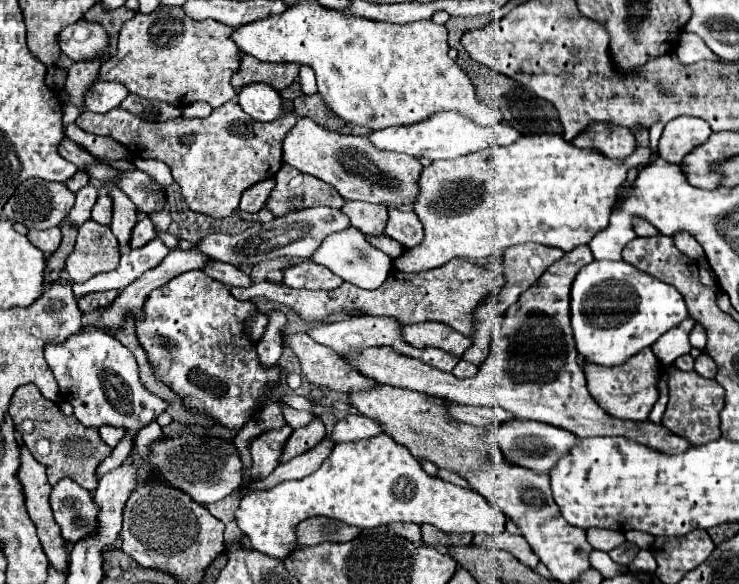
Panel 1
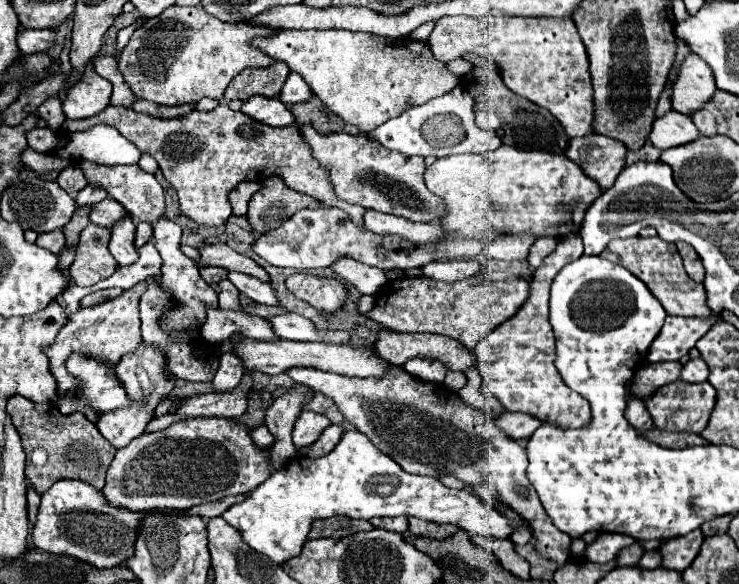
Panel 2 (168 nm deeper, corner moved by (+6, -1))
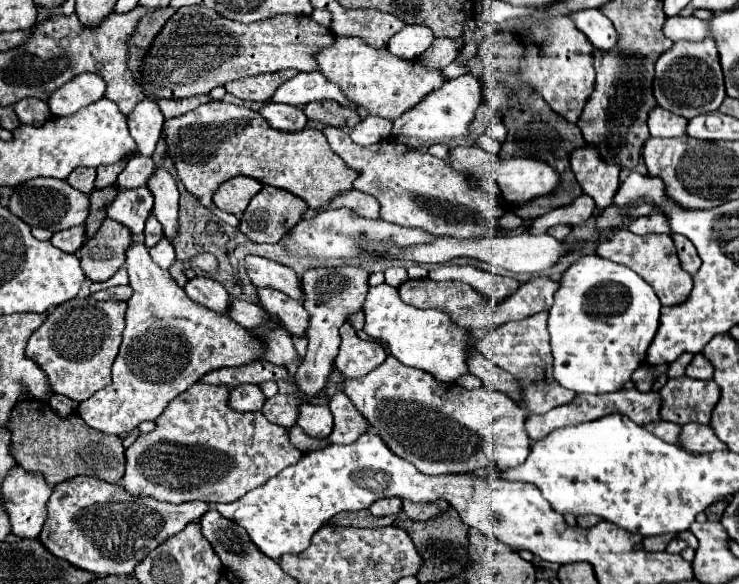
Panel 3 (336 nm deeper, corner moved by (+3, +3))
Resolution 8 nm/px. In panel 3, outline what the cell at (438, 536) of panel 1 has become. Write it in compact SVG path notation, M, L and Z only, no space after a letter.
M404 501L404 513L408 519L412 521L428 521L444 511L450 509L450 505L446 501L436 501L436 503L412 503L412 501Z

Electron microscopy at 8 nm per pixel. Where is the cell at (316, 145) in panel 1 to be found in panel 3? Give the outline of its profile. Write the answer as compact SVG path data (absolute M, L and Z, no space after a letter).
M324 127L322 133L334 153L358 173L352 187L378 199L384 221L458 239L498 231L498 219L504 215L504 209L486 191L472 189L464 177L452 171L442 159L408 145L400 145L394 139L382 139L364 147L354 143L350 135L338 127Z

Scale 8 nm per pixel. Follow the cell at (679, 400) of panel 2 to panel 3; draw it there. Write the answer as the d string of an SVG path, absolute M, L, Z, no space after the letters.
M678 377L678 379L668 379L664 387L660 387L660 417L662 421L672 421L678 425L684 423L708 423L712 409L716 407L720 399L720 387L714 381L700 381L700 379L690 379L690 377Z

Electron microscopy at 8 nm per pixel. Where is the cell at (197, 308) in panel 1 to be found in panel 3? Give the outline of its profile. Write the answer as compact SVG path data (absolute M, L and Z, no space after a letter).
M156 169L148 181L148 189L154 195L152 215L162 223L164 237L170 241L176 239L178 233L178 189L174 177L166 169Z

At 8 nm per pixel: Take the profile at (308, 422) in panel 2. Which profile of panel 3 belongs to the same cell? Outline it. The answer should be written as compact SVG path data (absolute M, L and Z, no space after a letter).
M302 403L298 425L310 437L328 437L332 431L332 413L324 405Z

